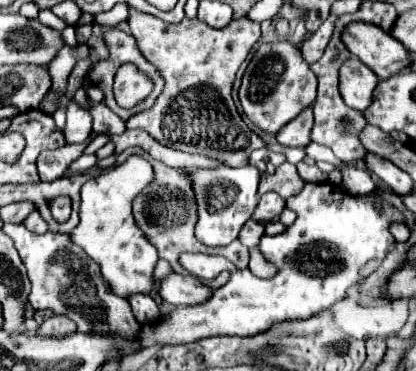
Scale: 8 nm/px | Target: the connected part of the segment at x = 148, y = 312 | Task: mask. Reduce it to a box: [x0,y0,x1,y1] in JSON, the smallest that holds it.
[128,295,160,325]

